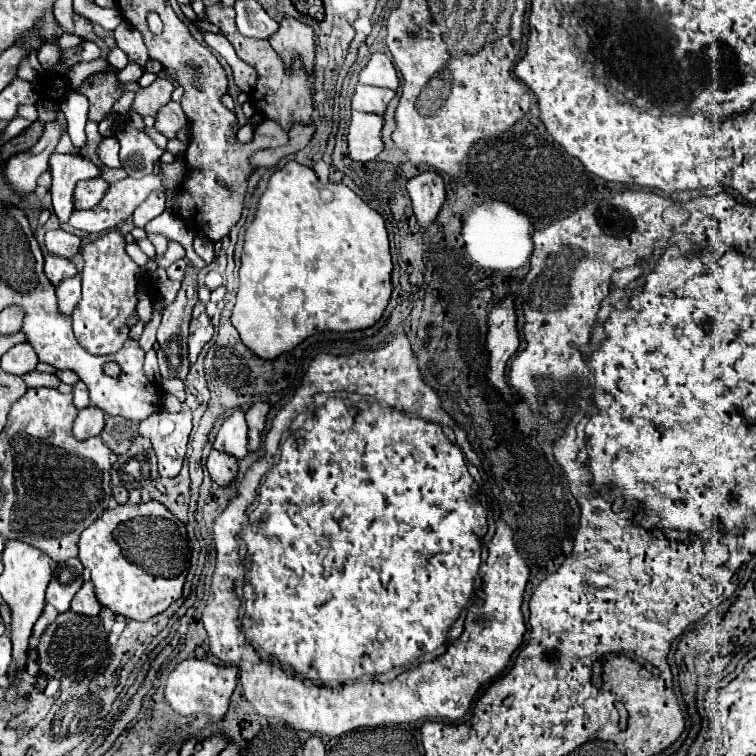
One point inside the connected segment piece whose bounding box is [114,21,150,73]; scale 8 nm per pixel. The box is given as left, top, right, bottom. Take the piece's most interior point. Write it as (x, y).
(129, 40)

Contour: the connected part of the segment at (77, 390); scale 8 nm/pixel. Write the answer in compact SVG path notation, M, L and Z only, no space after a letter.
M78 381L78 383L74 385L74 405L76 405L78 409L84 409L84 407L90 405L88 387L86 387L82 381Z

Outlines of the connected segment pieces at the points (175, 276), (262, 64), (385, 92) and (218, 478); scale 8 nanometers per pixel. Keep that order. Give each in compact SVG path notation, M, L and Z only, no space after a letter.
M185 258L176 260L166 270L168 278L175 281L181 281L184 278L186 267L187 262Z
M218 3L218 5L206 7L204 13L206 13L206 21L214 23L220 29L220 33L232 43L232 47L236 49L236 55L258 71L260 79L258 79L258 85L254 87L254 91L250 93L250 101L266 117L280 123L280 127L284 131L288 131L294 123L312 123L314 107L312 107L312 97L310 97L310 77L306 77L304 71L300 69L300 61L294 63L294 73L286 75L284 63L280 61L280 57L276 55L276 51L270 47L268 41L264 41L264 39L246 39L238 33L236 23L234 23L234 9L232 7L224 7L224 5Z
M358 83L356 93L352 97L352 109L362 111L362 113L378 113L384 115L388 103L394 99L396 91L390 89L378 89L378 87L368 87Z
M212 451L206 465L212 481L220 487L228 487L238 475L238 461L232 459L232 455L224 455L222 451Z

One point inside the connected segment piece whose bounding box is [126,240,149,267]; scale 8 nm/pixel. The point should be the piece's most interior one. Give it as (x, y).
(137, 255)

